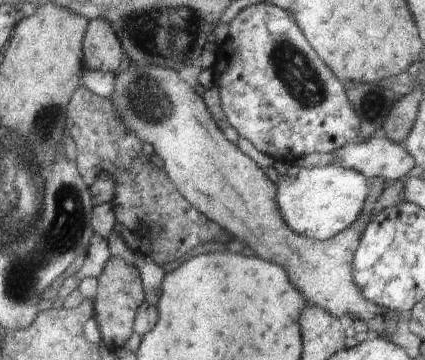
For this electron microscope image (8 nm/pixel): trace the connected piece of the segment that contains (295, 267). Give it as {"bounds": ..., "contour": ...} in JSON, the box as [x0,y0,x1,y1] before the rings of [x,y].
{"bounds":[113,63,403,336],"contour":[[[132,63],[130,68],[117,76],[116,82],[117,92],[113,100],[126,124],[144,142],[154,146],[165,160],[166,169],[175,185],[200,213],[215,220],[220,227],[227,228],[232,236],[252,248],[261,259],[287,269],[292,283],[304,293],[310,305],[327,309],[339,319],[348,319],[351,324],[359,320],[370,336],[394,335],[401,328],[403,312],[369,301],[353,276],[354,252],[359,248],[362,234],[370,223],[370,212],[385,188],[384,179],[367,179],[362,214],[338,235],[319,241],[295,233],[283,219],[275,201],[277,186],[264,176],[253,159],[242,154],[227,139],[210,110],[204,106],[202,98],[180,80],[177,70]]]}

